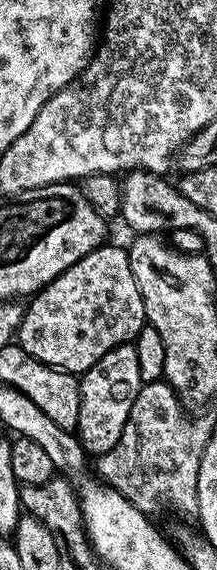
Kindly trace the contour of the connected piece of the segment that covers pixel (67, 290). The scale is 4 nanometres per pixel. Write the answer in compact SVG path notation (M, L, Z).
M103 244L88 256L76 260L72 268L68 268L56 280L52 280L37 294L29 299L25 307L22 323L16 335L17 345L21 346L28 356L40 360L45 366L54 370L64 370L67 374L81 376L86 373L100 356L112 352L112 348L133 343L134 337L147 325L144 312L144 300L140 296L140 288L136 284L136 276L132 276L130 255L118 246Z

